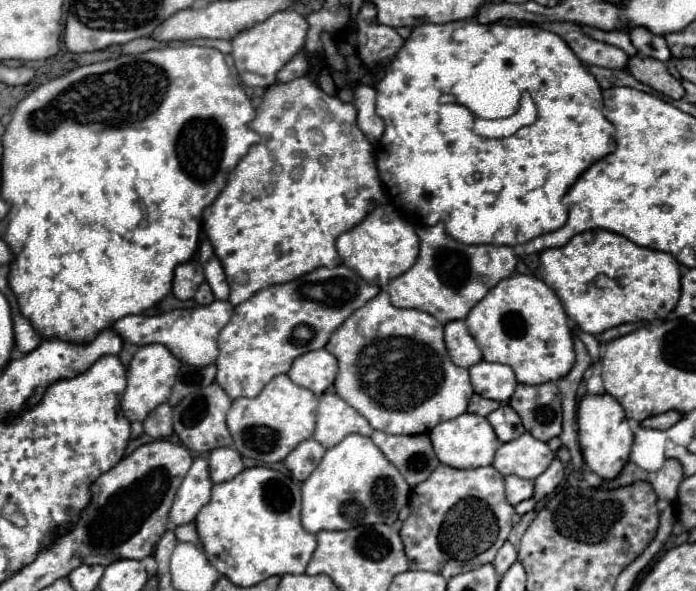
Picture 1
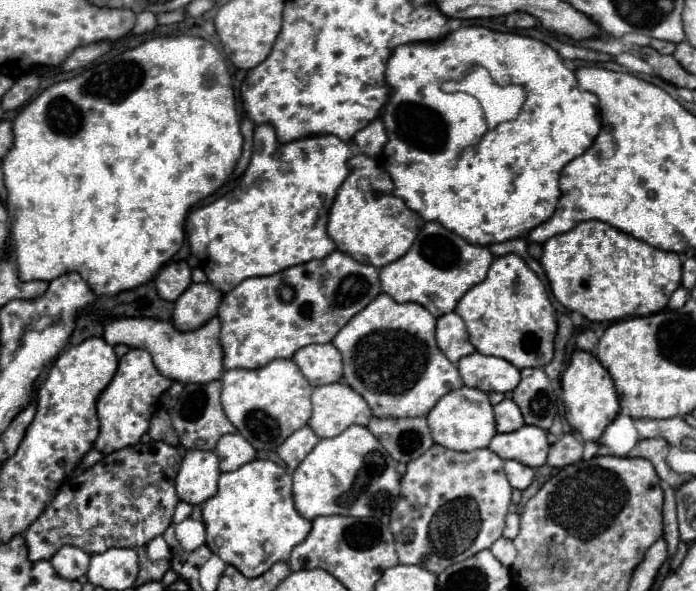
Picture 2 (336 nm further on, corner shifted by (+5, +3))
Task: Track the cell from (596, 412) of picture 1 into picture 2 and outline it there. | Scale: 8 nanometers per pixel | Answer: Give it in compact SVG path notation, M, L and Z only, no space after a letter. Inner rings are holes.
M574 352L572 362L562 374L562 400L566 408L566 420L568 424L578 432L578 436L584 442L596 442L600 440L606 426L618 416L620 404L618 394L614 388L614 382L606 368L598 364L598 360L590 352Z

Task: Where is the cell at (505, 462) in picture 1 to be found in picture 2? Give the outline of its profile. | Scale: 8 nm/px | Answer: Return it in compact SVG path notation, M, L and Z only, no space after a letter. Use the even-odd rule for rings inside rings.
M522 426L520 430L508 434L496 434L488 448L502 460L516 460L530 468L538 468L546 462L548 440L542 428Z

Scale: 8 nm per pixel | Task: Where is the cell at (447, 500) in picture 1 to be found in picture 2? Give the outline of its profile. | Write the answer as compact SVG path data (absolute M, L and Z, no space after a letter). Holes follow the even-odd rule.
M434 444L430 452L424 452L420 458L408 464L408 470L400 482L400 498L396 508L390 512L390 530L396 540L396 552L400 564L416 564L434 574L440 574L448 566L462 562L480 550L490 548L504 530L504 518L510 508L512 488L504 474L504 460L482 448L478 452L454 452Z

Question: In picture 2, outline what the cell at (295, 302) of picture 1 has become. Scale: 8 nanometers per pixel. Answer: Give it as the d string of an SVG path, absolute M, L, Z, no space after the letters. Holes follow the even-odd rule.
M332 252L322 260L310 260L306 264L292 266L274 276L264 278L246 278L232 292L222 298L218 308L218 318L222 324L220 344L224 350L224 368L244 368L254 370L262 368L276 358L292 358L298 348L308 344L332 342L340 328L362 308L366 308L380 294L378 270L370 264L360 264L344 252Z

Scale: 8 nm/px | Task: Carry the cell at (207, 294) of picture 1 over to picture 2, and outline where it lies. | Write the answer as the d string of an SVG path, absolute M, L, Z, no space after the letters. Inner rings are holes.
M210 282L190 284L190 288L176 300L172 316L174 324L178 324L182 332L200 328L206 320L218 314L220 298L222 294Z

